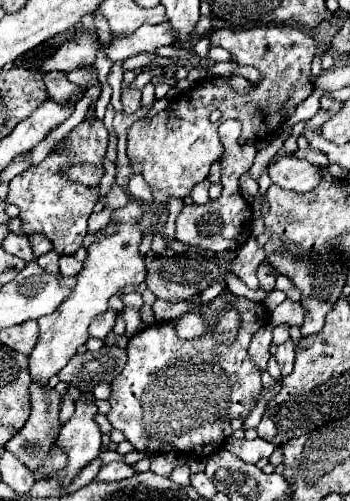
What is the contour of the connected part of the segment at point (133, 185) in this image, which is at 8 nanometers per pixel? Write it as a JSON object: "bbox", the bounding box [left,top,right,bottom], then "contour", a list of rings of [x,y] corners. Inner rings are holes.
{"bbox":[130,174,152,202],"contour":[[[134,174],[130,178],[130,194],[136,198],[136,200],[142,200],[142,202],[152,202],[152,188],[142,180],[140,174]]]}

